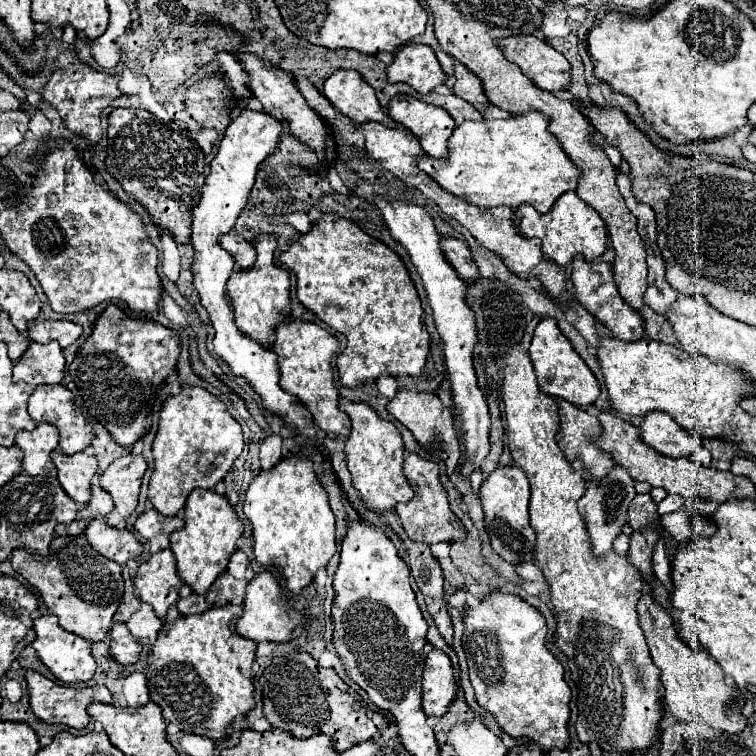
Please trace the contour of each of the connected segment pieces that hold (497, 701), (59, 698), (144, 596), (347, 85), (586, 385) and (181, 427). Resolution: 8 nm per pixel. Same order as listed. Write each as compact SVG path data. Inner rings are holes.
M495 592L491 596L487 596L479 606L465 610L463 622L465 622L463 650L467 654L469 680L473 684L479 706L489 710L497 718L497 724L501 726L501 730L507 732L511 738L527 738L527 740L539 744L545 752L549 752L551 748L559 748L559 750L567 748L571 688L567 686L567 682L563 678L561 662L545 646L547 624L545 624L543 614L519 596Z
M27 670L25 672L25 682L27 682L27 690L29 690L29 704L31 704L31 712L47 722L47 724L61 724L61 726L69 726L69 728L85 728L89 722L89 714L87 714L87 706L91 702L105 702L111 704L111 692L105 686L89 686L89 688L73 688L73 686L65 686L65 684L57 684L45 676L41 676L35 670Z
M169 548L151 554L149 560L139 566L135 576L135 588L139 598L151 604L159 618L163 618L169 606L177 602L181 584L183 582L177 576L175 556Z
M337 70L333 76L329 76L323 84L323 96L343 114L349 116L353 122L381 122L385 126L391 126L393 120L381 110L379 100L361 80L359 72L353 70Z
M545 318L537 324L535 334L533 334L533 342L529 348L529 356L533 362L541 392L545 392L549 396L563 398L563 400L567 400L579 408L589 406L599 398L601 388L599 388L595 374L581 360L581 356L573 350L571 342L561 334L561 330L557 328L557 322L553 318Z
M185 386L179 394L169 396L161 406L159 430L153 440L155 466L153 466L153 474L149 480L149 500L151 500L153 508L165 516L179 514L179 510L183 508L185 498L191 494L191 490L213 488L229 472L233 460L241 454L241 450L243 450L241 426L227 412L227 406L219 398L215 398L205 388L199 388L199 386Z

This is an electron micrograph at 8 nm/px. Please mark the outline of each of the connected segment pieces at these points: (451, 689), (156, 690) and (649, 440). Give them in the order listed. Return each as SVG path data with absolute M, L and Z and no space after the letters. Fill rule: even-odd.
M433 648L427 654L423 670L423 712L427 716L443 716L455 700L457 684L453 666L443 650Z
M225 604L213 606L207 612L197 616L179 616L173 624L165 626L165 638L157 638L151 648L151 664L145 672L149 682L149 696L155 704L161 706L165 722L179 726L183 732L199 734L211 740L225 736L225 728L233 718L245 716L253 706L253 682L251 682L251 664L255 658L255 642L243 636L237 636L235 622L241 614L241 606Z
M647 412L639 424L639 436L649 448L671 458L691 456L701 446L695 436L683 430L665 412Z

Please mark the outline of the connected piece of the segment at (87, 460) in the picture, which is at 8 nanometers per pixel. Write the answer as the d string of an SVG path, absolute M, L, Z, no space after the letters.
M53 452L53 462L59 470L57 480L63 486L63 490L79 504L87 504L91 494L91 478L97 472L97 458L89 456L85 452L77 452L73 456L63 452Z

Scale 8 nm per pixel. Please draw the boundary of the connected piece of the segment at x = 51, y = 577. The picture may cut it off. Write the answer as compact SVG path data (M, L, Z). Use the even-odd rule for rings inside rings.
M55 536L49 556L37 556L27 550L15 550L9 558L35 590L39 590L45 606L59 618L59 626L91 642L99 642L111 628L111 618L123 596L121 566L103 558L91 548L83 536Z

